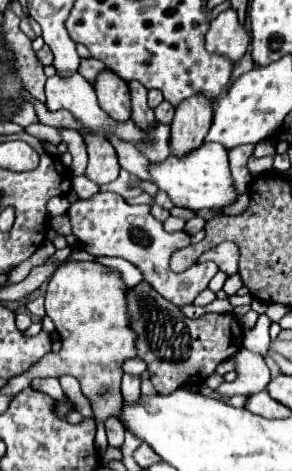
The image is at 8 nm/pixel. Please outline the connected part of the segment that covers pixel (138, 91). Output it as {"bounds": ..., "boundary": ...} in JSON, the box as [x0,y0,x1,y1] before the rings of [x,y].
{"bounds":[128,80,155,128],"boundary":[[[131,80],[128,83],[131,97],[131,119],[139,128],[153,128],[155,126],[155,114],[147,106],[147,90],[143,84]]]}

